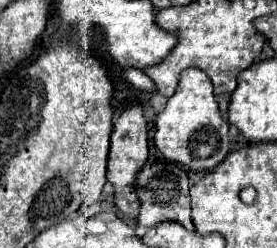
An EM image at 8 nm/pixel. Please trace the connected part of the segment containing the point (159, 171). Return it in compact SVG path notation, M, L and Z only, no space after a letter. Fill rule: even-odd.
M152 163L146 165L140 173L138 173L138 197L142 201L140 207L140 217L138 223L144 227L154 227L162 221L176 221L182 227L186 227L188 231L194 229L192 219L190 219L190 195L188 195L190 183L188 183L188 175L182 167L174 165L174 163Z

